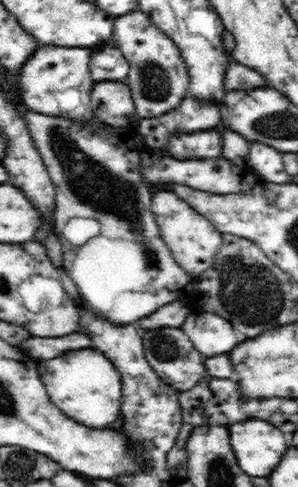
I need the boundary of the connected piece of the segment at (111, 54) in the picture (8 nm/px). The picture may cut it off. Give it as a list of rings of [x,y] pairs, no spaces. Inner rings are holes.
[[[111,42],[97,45],[89,60],[91,77],[95,83],[124,81],[129,73],[129,64],[124,55]]]

